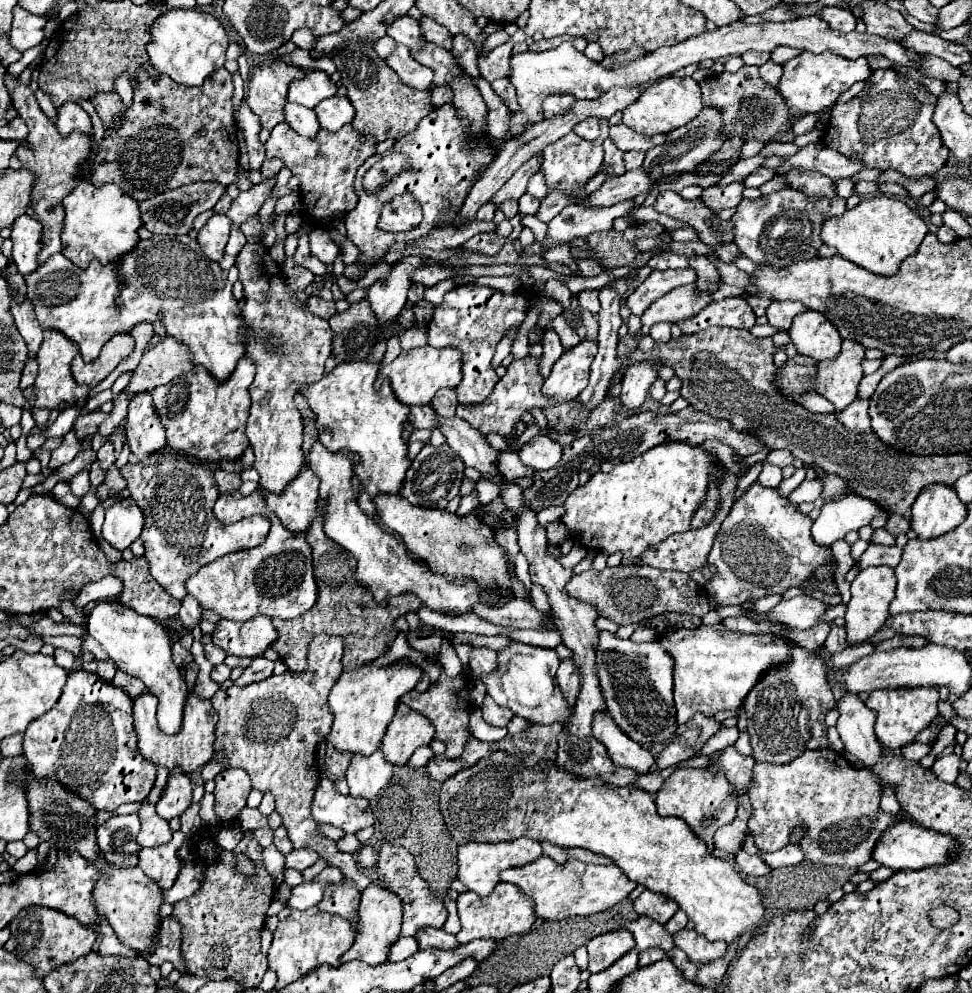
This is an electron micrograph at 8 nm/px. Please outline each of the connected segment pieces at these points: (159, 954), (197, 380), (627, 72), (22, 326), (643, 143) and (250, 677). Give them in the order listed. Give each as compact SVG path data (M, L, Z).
M169 916L163 920L161 928L159 928L159 934L157 934L157 948L153 954L141 954L149 964L155 964L155 966L161 966L165 960L173 962L175 968L181 972L181 974L187 974L187 968L183 964L183 958L181 958L181 924L177 922L177 918Z
M241 358L233 376L223 384L219 384L205 368L197 366L169 384L147 390L153 396L153 406L157 408L157 416L167 432L167 446L175 454L185 454L205 464L237 460L249 446L245 424L251 408L249 386L253 376L255 364L251 364L249 358Z
M807 16L807 18L797 18L797 20L791 20L791 22L781 22L781 24L773 24L773 22L761 22L761 24L743 24L743 22L735 22L731 26L723 26L723 28L717 28L715 32L703 32L701 36L693 36L685 42L679 42L675 46L661 46L657 48L655 52L649 52L637 60L631 60L627 64L621 64L621 66L603 66L599 62L593 62L589 60L583 52L577 52L573 48L573 44L569 42L563 42L561 46L557 46L555 50L547 50L547 52L523 52L523 54L513 54L511 56L511 82L517 90L517 102L519 102L519 110L513 114L513 132L517 132L517 136L513 138L519 138L527 124L535 124L535 120L541 120L543 114L541 114L541 102L545 100L545 96L549 94L557 94L557 92L563 92L563 94L571 94L575 98L597 98L601 94L605 94L607 90L615 88L615 86L621 86L621 88L633 88L633 86L641 86L641 84L649 84L649 82L657 82L659 78L667 78L671 76L673 72L689 66L689 64L699 64L701 60L705 58L711 58L711 60L719 60L719 58L725 58L725 56L731 56L731 54L743 54L743 52L749 52L749 50L757 50L757 52L773 52L777 46L791 46L791 48L801 48L801 50L809 50L813 54L821 54L821 52L833 52L833 54L839 54L843 58L861 58L861 56L869 56L869 54L883 54L887 56L889 60L897 62L897 64L903 64L903 66L913 66L905 54L905 48L897 42L891 42L891 40L881 40L879 36L871 36L871 34L859 34L859 32L849 32L849 34L841 34L833 28L829 28L829 24L825 24L821 18L817 16Z
M13 300L11 302L11 312L13 312L15 326L17 326L19 334L27 342L29 358L35 358L39 348L41 348L41 342L43 342L43 328L37 324L37 318L33 314L33 304L29 300L25 300L23 304L17 304Z
M625 124L611 126L611 130L609 130L609 138L613 140L613 144L615 144L621 152L629 152L629 150L641 150L641 152L647 152L649 148L653 148L653 146L665 142L665 134L645 136L645 134L637 134L637 132L633 132L633 130L627 128Z
M263 656L261 658L255 658L253 662L251 662L251 666L237 678L237 686L249 686L249 684L253 684L253 682L259 682L259 680L265 680L265 678L269 678L274 671L274 662L271 660L265 660Z

